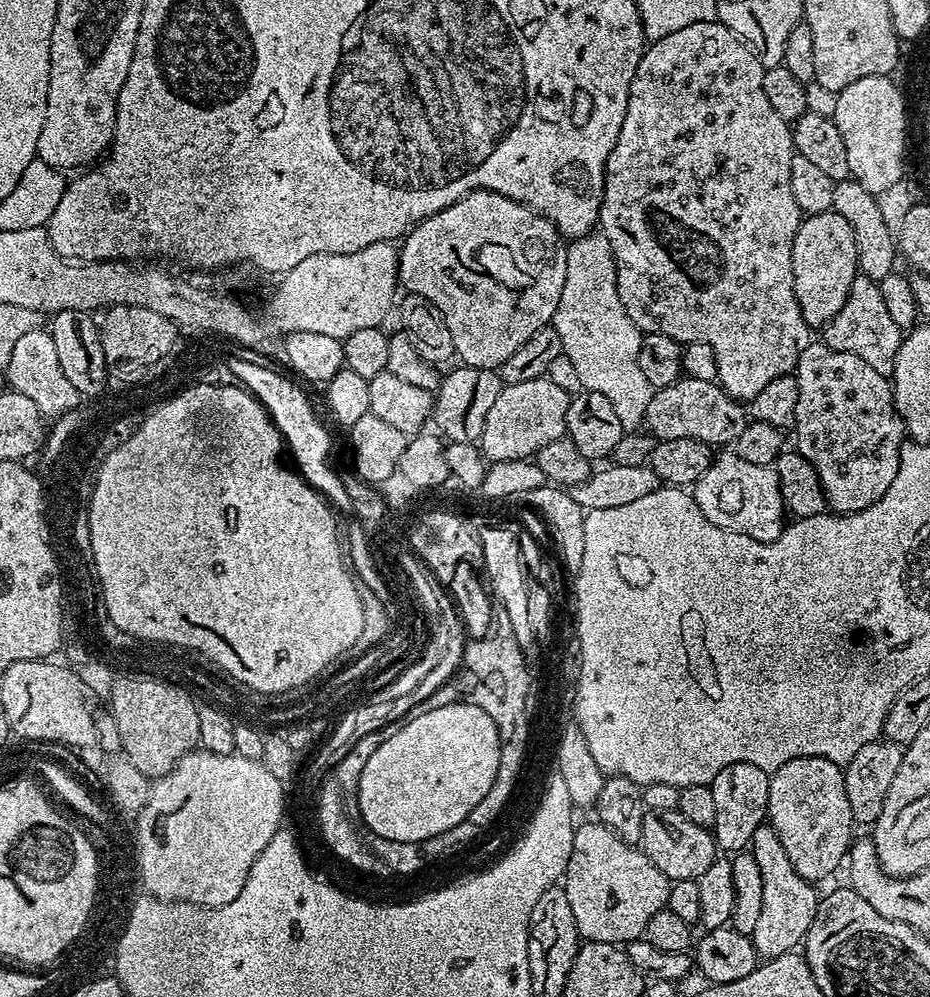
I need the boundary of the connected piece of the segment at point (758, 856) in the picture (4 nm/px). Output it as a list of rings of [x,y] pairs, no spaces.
[[[762,823],[758,830],[754,830],[750,851],[754,862],[758,862],[758,870],[762,870],[762,910],[758,914],[758,926],[754,926],[751,937],[757,957],[773,960],[787,952],[797,951],[803,945],[816,917],[818,895],[812,889],[815,888],[813,881],[802,878],[802,874],[794,870],[771,824]]]

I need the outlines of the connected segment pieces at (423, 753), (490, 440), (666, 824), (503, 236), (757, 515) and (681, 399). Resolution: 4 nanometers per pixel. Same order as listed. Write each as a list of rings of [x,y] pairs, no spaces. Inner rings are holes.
[[[457,702],[439,707],[430,714],[419,715],[412,722],[403,722],[398,734],[391,735],[378,750],[374,750],[362,768],[361,780],[357,784],[359,819],[364,819],[373,837],[382,834],[384,839],[390,836],[418,838],[420,832],[452,828],[453,822],[458,824],[471,817],[474,806],[490,794],[490,786],[494,786],[498,774],[499,761],[500,732],[486,710]]]
[[[539,376],[530,382],[504,384],[490,414],[486,414],[486,426],[482,426],[478,447],[484,459],[489,462],[527,460],[535,457],[542,446],[561,439],[568,430],[566,414],[569,399],[570,393],[550,382],[547,376]]]
[[[678,810],[674,812],[645,811],[639,847],[646,854],[646,858],[650,858],[650,862],[658,866],[662,874],[666,874],[670,882],[699,880],[702,874],[706,874],[710,862],[718,858],[716,837],[709,829],[694,826],[694,822],[690,822],[690,818],[686,818]]]
[[[471,192],[446,206],[446,210],[428,216],[403,237],[398,251],[399,287],[405,293],[434,302],[446,318],[459,363],[470,368],[499,369],[526,338],[549,327],[566,282],[568,244],[565,237],[544,216],[537,216],[525,204],[497,192]]]
[[[724,450],[713,459],[710,470],[698,478],[691,489],[694,507],[714,526],[734,534],[746,534],[758,542],[774,542],[784,533],[786,509],[775,467],[758,462],[746,462],[735,450]]]
[[[681,378],[670,386],[655,389],[648,403],[647,431],[657,441],[670,438],[698,438],[713,446],[728,446],[736,441],[738,434],[746,430],[750,412],[741,401],[735,400],[720,387],[716,380],[698,382],[698,378]]]

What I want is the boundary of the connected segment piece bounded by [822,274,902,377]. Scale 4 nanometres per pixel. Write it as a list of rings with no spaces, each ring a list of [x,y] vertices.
[[[856,275],[850,286],[850,294],[846,294],[846,302],[842,302],[842,310],[838,310],[831,322],[824,325],[822,335],[822,343],[830,346],[830,350],[858,354],[858,358],[862,358],[862,362],[866,362],[872,369],[878,370],[878,374],[891,377],[898,358],[902,329],[890,319],[877,281]]]

